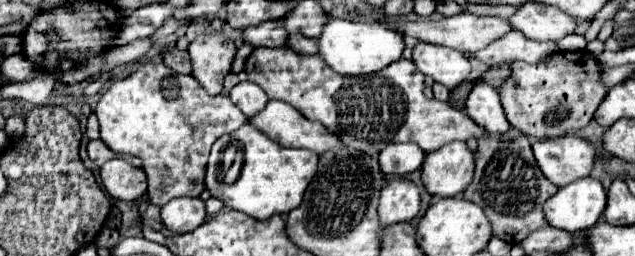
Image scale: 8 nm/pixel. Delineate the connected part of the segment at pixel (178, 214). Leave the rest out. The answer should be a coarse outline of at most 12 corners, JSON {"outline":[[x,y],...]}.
{"outline":[[172,198],[160,218],[172,234],[206,218],[200,198]]}

